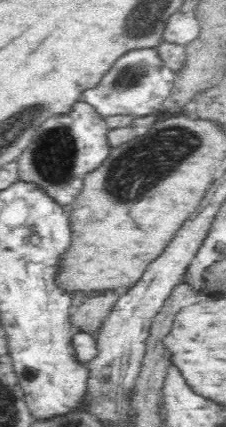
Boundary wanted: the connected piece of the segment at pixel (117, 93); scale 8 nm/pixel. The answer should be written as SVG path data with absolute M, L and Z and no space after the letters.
M131 50L119 57L95 88L83 92L83 99L101 116L114 114L142 117L158 114L159 106L170 96L177 74L159 58L156 50Z

